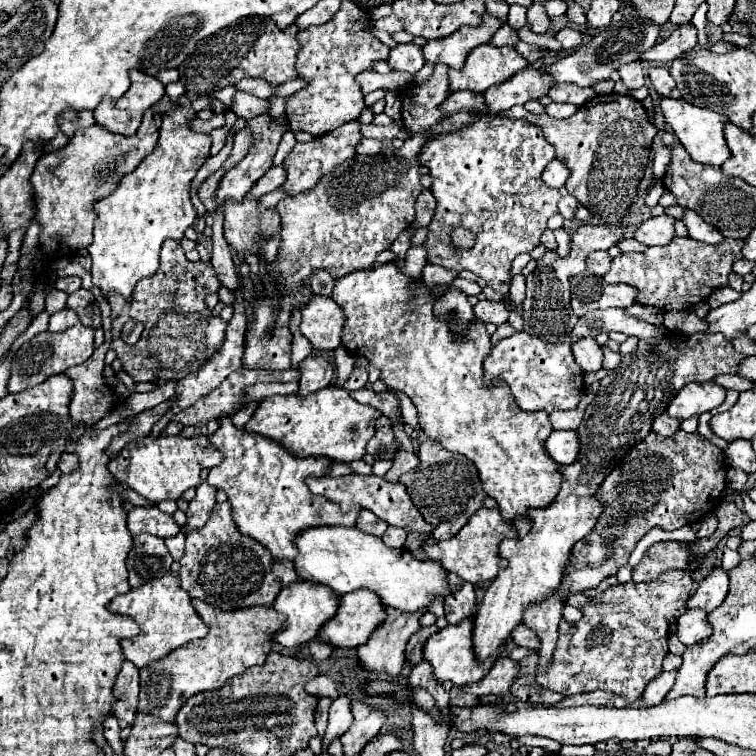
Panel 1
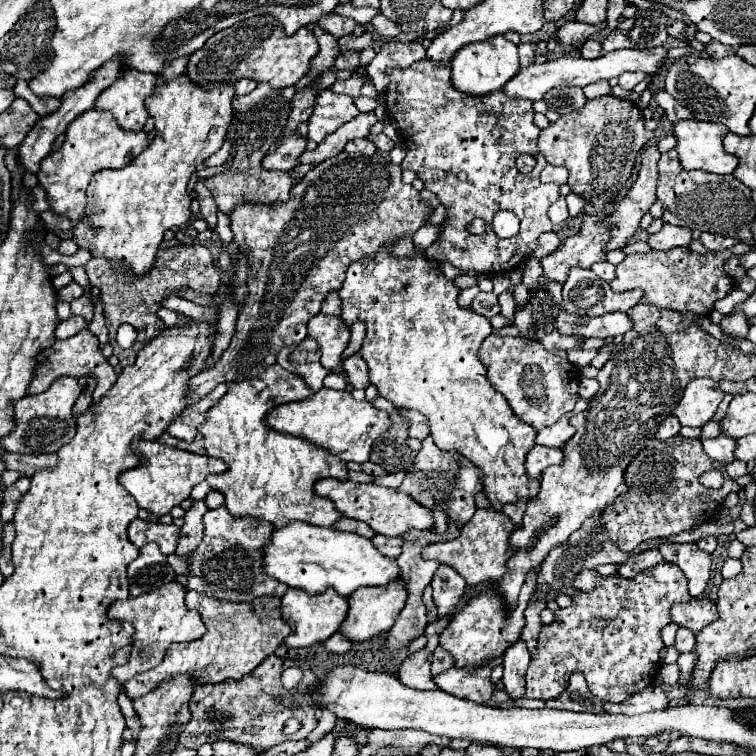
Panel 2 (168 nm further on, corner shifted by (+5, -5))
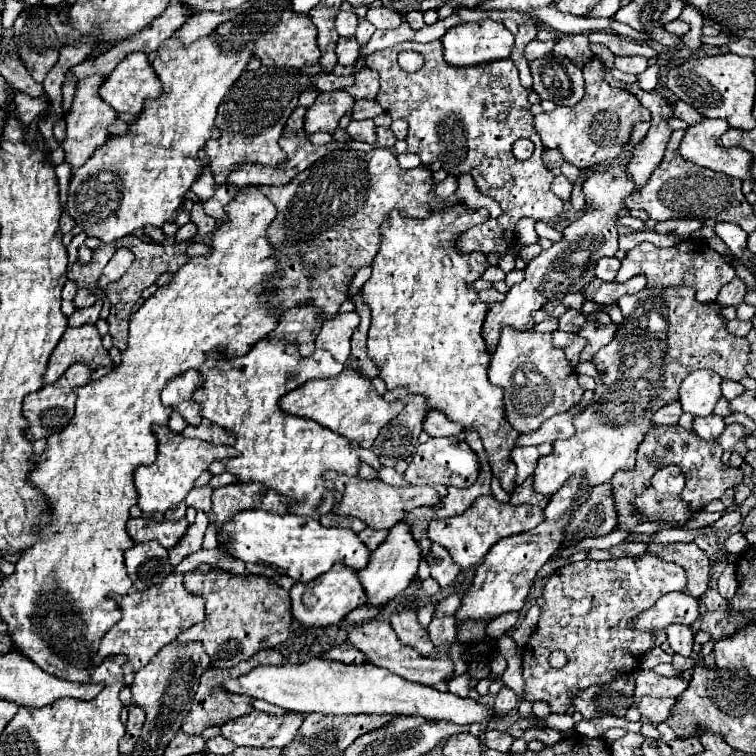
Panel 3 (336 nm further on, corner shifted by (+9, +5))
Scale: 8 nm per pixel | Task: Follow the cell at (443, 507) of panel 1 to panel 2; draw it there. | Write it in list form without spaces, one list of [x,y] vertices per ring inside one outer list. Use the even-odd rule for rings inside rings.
[[[426,438],[422,442],[422,450],[418,452],[412,470],[406,474],[400,490],[404,490],[406,494],[410,494],[416,502],[424,504],[426,508],[434,510],[434,508],[444,508],[448,518],[456,520],[458,524],[464,524],[466,520],[472,518],[472,514],[476,512],[476,504],[474,504],[474,496],[482,490],[482,470],[478,466],[474,466],[466,456],[462,456],[460,452],[446,452],[440,450],[432,438]]]

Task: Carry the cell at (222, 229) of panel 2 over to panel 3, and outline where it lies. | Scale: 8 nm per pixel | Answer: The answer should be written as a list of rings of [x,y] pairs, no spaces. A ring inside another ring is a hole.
[[[203,166],[201,176],[194,181],[190,189],[201,201],[206,201],[214,195],[216,188],[210,167]]]

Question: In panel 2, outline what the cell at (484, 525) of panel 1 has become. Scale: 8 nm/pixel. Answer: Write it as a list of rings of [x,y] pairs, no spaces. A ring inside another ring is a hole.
[[[478,508],[474,512],[472,520],[468,520],[462,526],[462,534],[458,538],[440,542],[440,544],[428,544],[422,548],[422,556],[456,568],[458,574],[470,586],[476,586],[480,582],[490,582],[490,580],[496,582],[496,580],[500,580],[500,576],[504,576],[506,562],[512,556],[510,534],[514,532],[514,528],[516,528],[514,522],[508,516],[504,516],[502,512],[498,512],[494,508],[486,508],[486,510]]]

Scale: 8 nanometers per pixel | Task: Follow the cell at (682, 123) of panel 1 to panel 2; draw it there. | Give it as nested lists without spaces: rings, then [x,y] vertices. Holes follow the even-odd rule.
[[[680,120],[672,130],[678,138],[676,150],[680,156],[680,164],[684,170],[704,170],[714,174],[732,174],[738,166],[736,156],[730,156],[722,148],[722,138],[730,132],[724,124],[714,122],[698,122],[698,120]]]

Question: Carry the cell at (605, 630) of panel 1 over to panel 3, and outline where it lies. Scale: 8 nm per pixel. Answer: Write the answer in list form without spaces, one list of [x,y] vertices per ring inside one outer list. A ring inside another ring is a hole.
[[[650,552],[636,558],[620,558],[608,562],[596,562],[586,558],[582,562],[572,562],[560,568],[556,574],[548,578],[542,590],[546,604],[542,606],[540,622],[522,652],[522,670],[526,682],[524,698],[530,702],[546,700],[550,702],[552,712],[566,712],[571,706],[574,694],[564,694],[564,692],[608,684],[612,682],[612,678],[618,678],[620,674],[634,674],[638,670],[642,654],[654,648],[654,634],[634,630],[632,622],[644,610],[654,606],[654,602],[660,596],[664,596],[670,590],[684,590],[684,586],[686,586],[684,568],[676,566],[674,562],[666,562],[658,554],[650,554]],[[552,650],[562,650],[568,656],[568,664],[564,668],[556,670],[548,664],[548,656]]]

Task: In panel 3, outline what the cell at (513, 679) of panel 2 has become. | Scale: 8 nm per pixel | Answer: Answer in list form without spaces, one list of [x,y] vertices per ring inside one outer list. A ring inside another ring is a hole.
[[[502,686],[500,692],[496,694],[496,702],[494,702],[494,710],[498,710],[500,714],[508,714],[510,710],[516,708],[516,702],[518,702],[518,696],[514,694],[512,688],[508,686]]]

